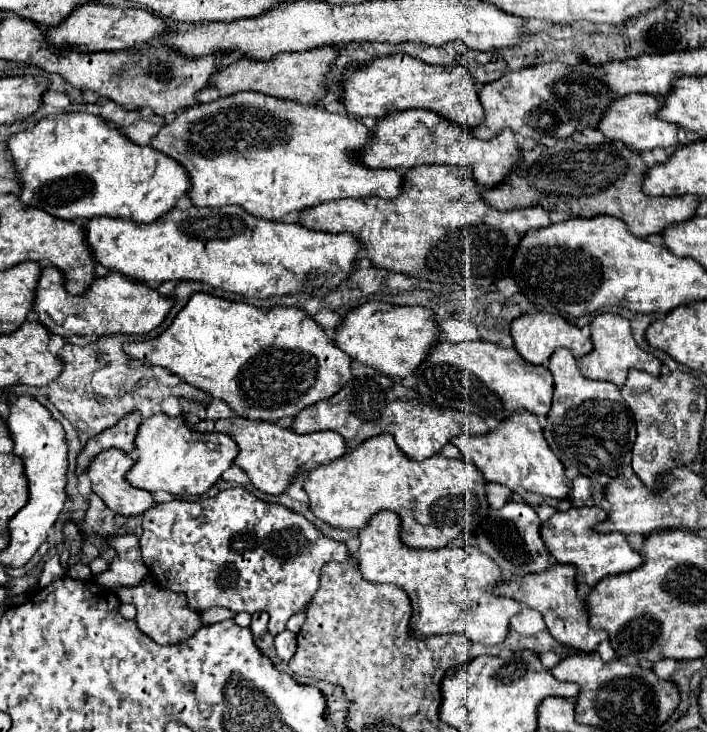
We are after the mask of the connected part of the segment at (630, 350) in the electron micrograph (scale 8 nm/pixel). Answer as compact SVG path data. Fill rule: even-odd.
M602 313L598 315L592 323L590 323L590 331L592 331L592 343L594 343L594 349L592 353L584 355L578 365L580 365L580 371L584 377L588 379L596 379L596 381L610 381L618 387L624 385L626 381L626 375L628 375L628 369L636 367L636 369L642 369L650 375L660 375L660 359L654 357L652 353L646 353L642 351L636 341L632 339L632 327L628 323L626 317L622 315L616 315L616 313Z

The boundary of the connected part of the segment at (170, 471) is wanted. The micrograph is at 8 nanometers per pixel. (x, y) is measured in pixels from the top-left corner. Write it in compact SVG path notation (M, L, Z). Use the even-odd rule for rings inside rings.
M156 413L140 425L136 447L140 455L126 475L128 483L152 493L164 489L174 495L206 493L238 455L238 447L232 437L222 433L198 433L184 423L182 415L170 417L166 413Z

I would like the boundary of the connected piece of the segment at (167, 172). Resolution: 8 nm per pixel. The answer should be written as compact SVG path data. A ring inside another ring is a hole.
M56 113L40 119L32 129L16 133L8 139L12 161L20 173L20 199L36 209L42 209L60 219L90 221L92 217L120 217L138 223L152 223L176 201L188 195L192 183L184 167L154 147L140 147L132 143L118 127L92 113Z

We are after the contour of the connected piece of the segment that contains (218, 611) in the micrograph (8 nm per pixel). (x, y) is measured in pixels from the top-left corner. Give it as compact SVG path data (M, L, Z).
M212 607L212 609L200 613L202 625L210 625L210 623L216 623L216 621L222 621L222 619L230 619L230 617L234 617L234 613L224 609L224 607Z

